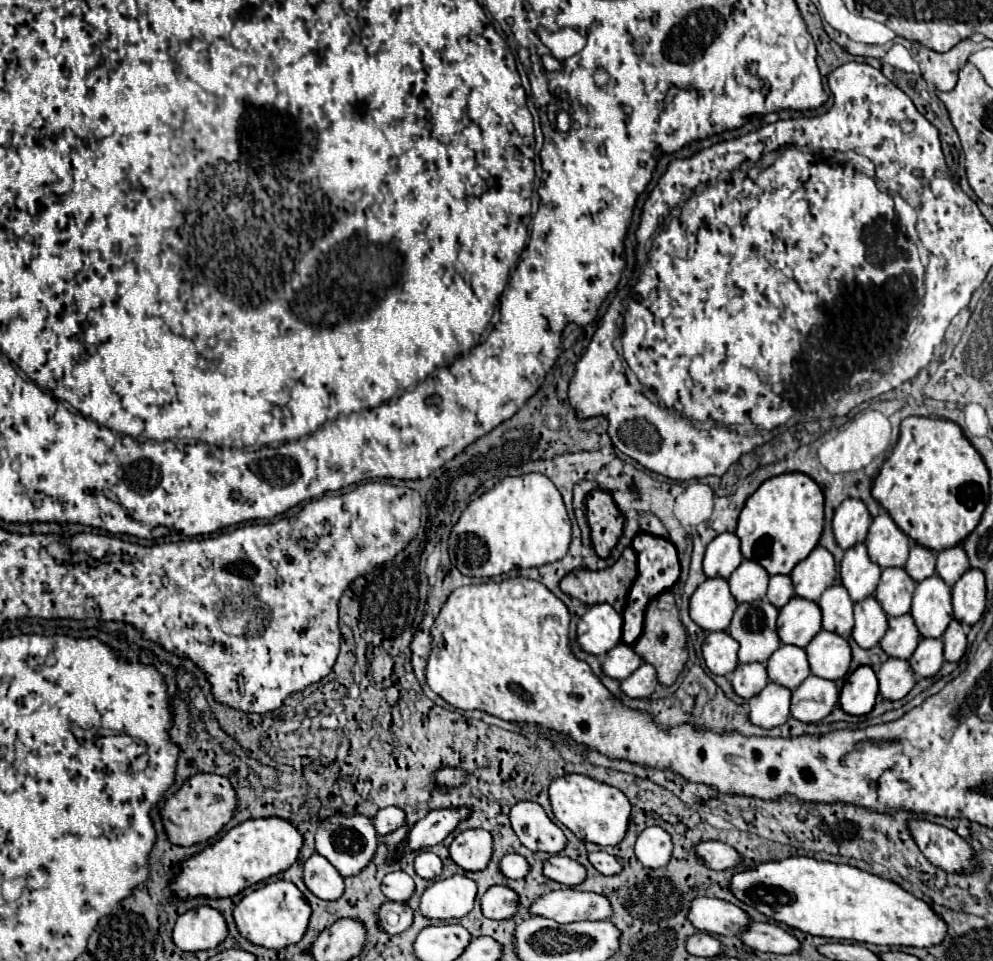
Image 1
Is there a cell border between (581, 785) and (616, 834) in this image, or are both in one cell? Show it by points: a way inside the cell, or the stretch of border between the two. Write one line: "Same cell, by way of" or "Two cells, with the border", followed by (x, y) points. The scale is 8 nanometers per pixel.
Same cell, by way of (600, 798)

